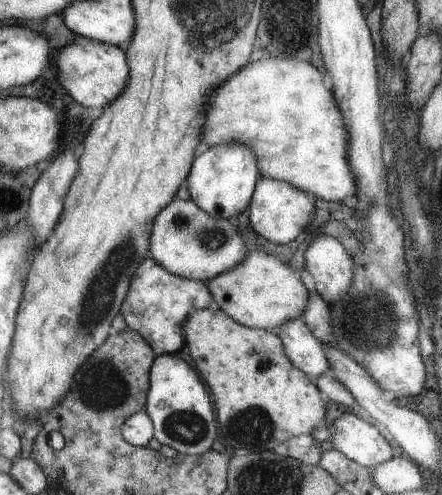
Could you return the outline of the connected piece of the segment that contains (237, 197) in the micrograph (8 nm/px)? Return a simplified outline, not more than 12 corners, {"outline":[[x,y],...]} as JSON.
{"outline":[[252,149],[197,152],[187,190],[200,209],[242,219],[259,166]]}

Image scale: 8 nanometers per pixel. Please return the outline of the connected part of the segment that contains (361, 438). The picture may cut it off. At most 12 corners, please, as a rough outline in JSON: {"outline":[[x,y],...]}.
{"outline":[[343,413],[333,420],[332,449],[359,466],[391,458],[373,424]]}

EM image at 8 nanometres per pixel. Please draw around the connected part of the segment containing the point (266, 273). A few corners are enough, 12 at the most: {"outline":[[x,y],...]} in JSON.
{"outline":[[250,248],[205,282],[237,324],[269,330],[299,317],[299,272]]}

